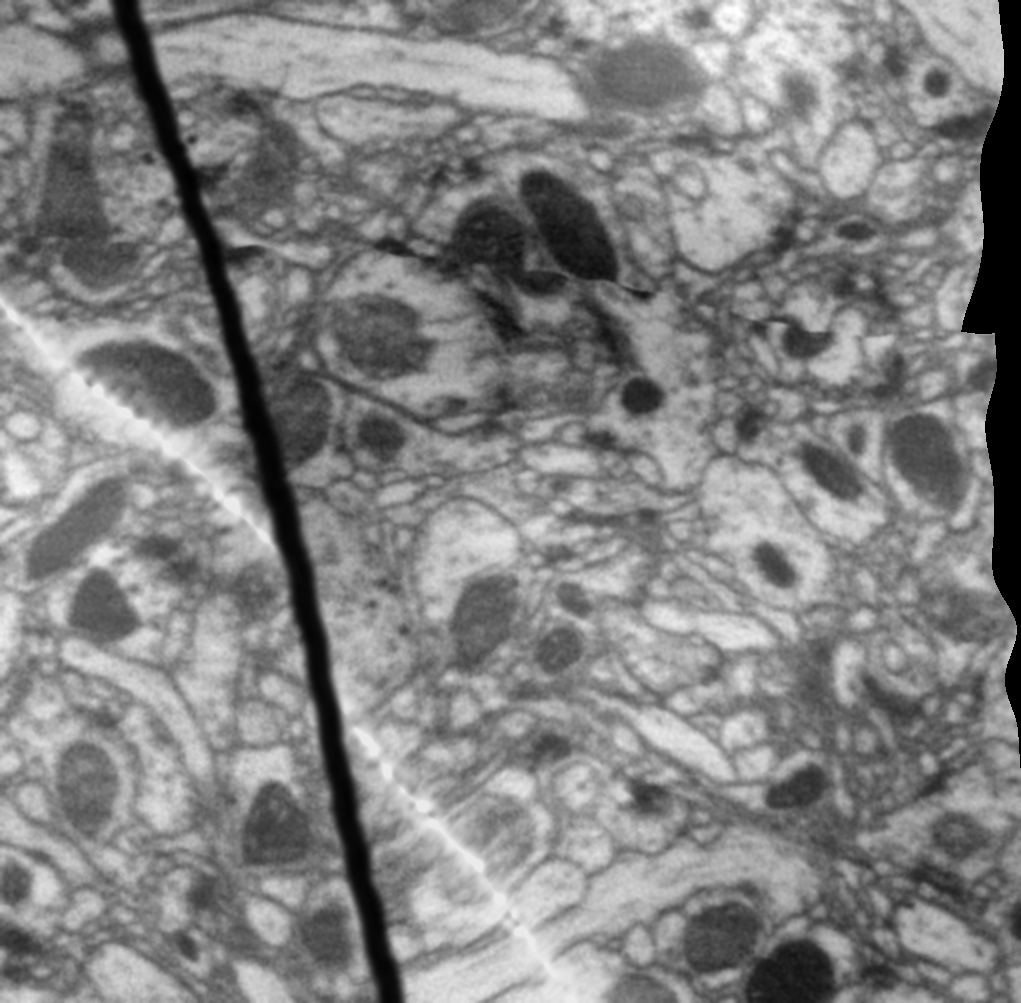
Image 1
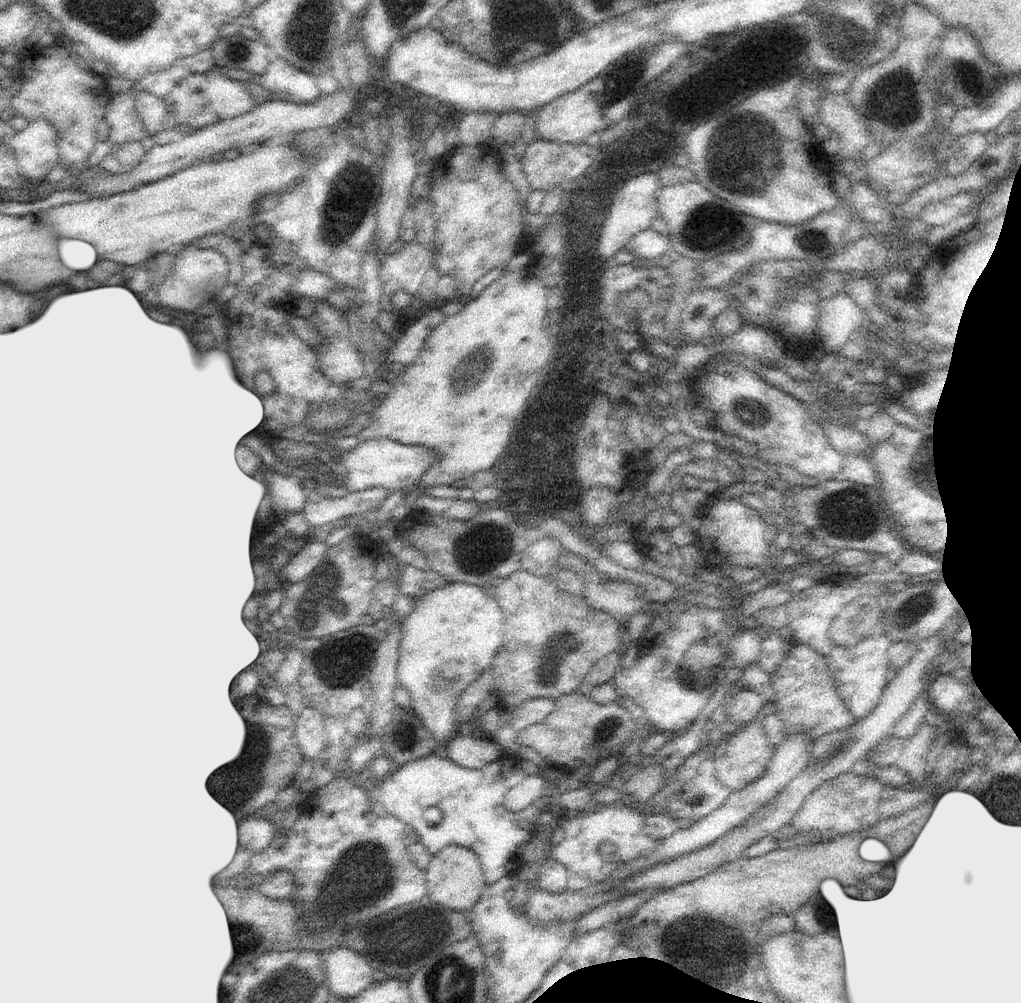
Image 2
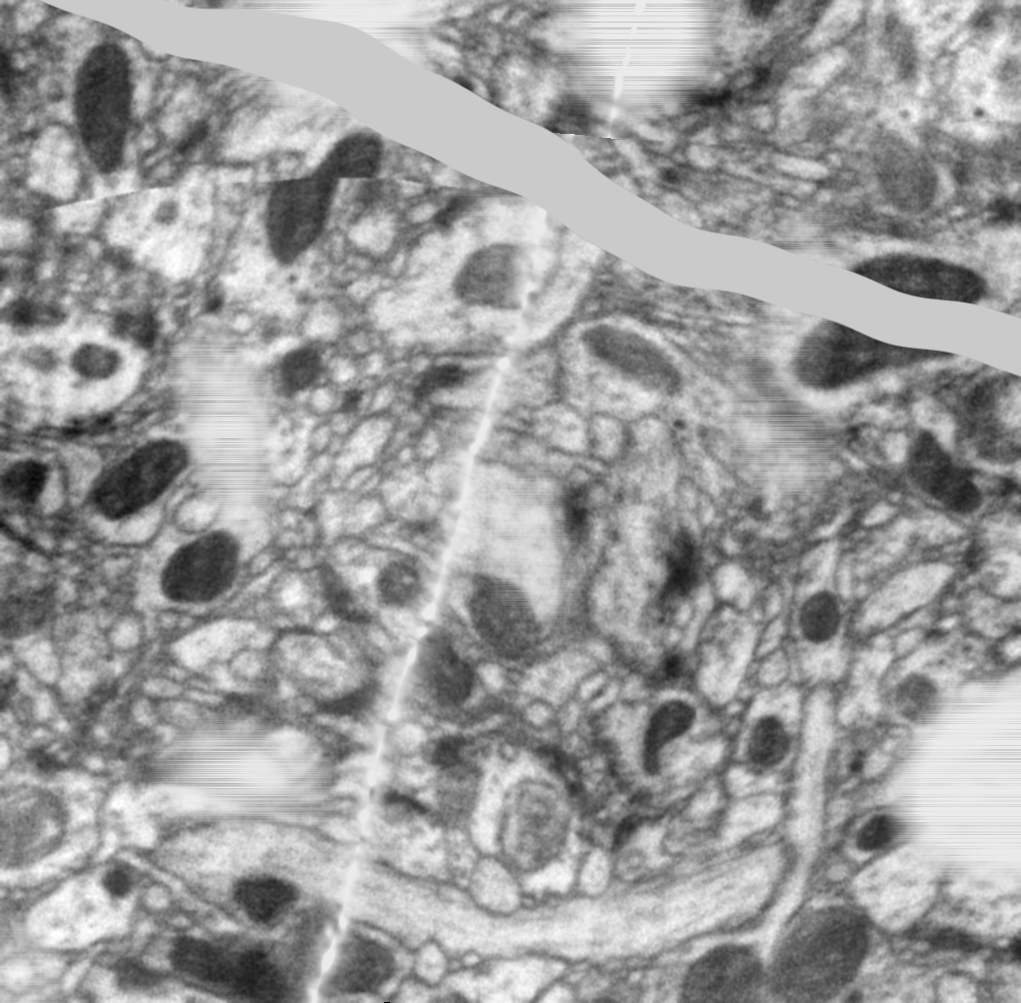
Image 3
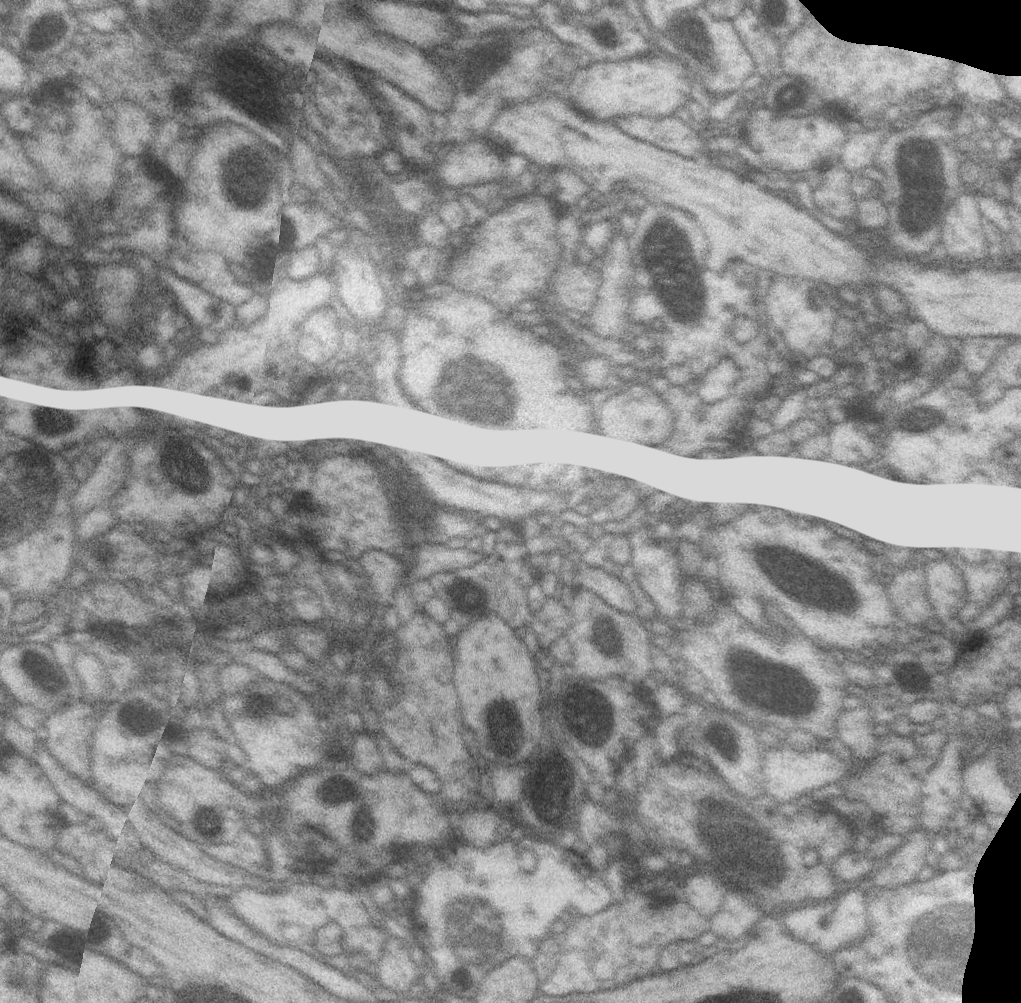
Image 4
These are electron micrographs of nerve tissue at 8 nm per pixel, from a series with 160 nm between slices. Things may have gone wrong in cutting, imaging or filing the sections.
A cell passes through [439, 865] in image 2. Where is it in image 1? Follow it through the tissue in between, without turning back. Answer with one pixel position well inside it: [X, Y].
[552, 890]

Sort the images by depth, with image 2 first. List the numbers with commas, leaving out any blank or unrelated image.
2, 4, 3, 1

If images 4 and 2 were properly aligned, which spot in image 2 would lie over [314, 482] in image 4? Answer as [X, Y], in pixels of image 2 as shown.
[631, 415]

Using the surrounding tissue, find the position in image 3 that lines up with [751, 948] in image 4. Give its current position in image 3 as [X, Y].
[250, 822]

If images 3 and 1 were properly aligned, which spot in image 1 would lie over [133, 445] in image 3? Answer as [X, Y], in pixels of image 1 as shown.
[808, 424]

